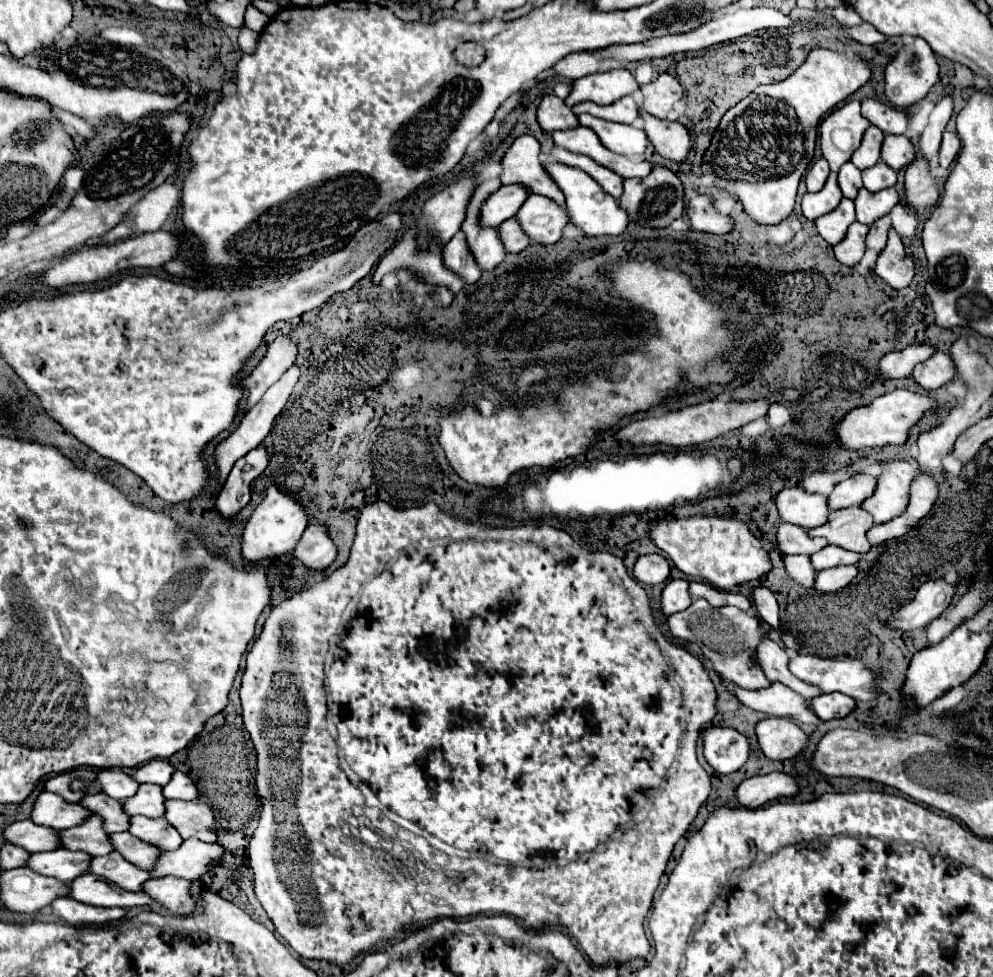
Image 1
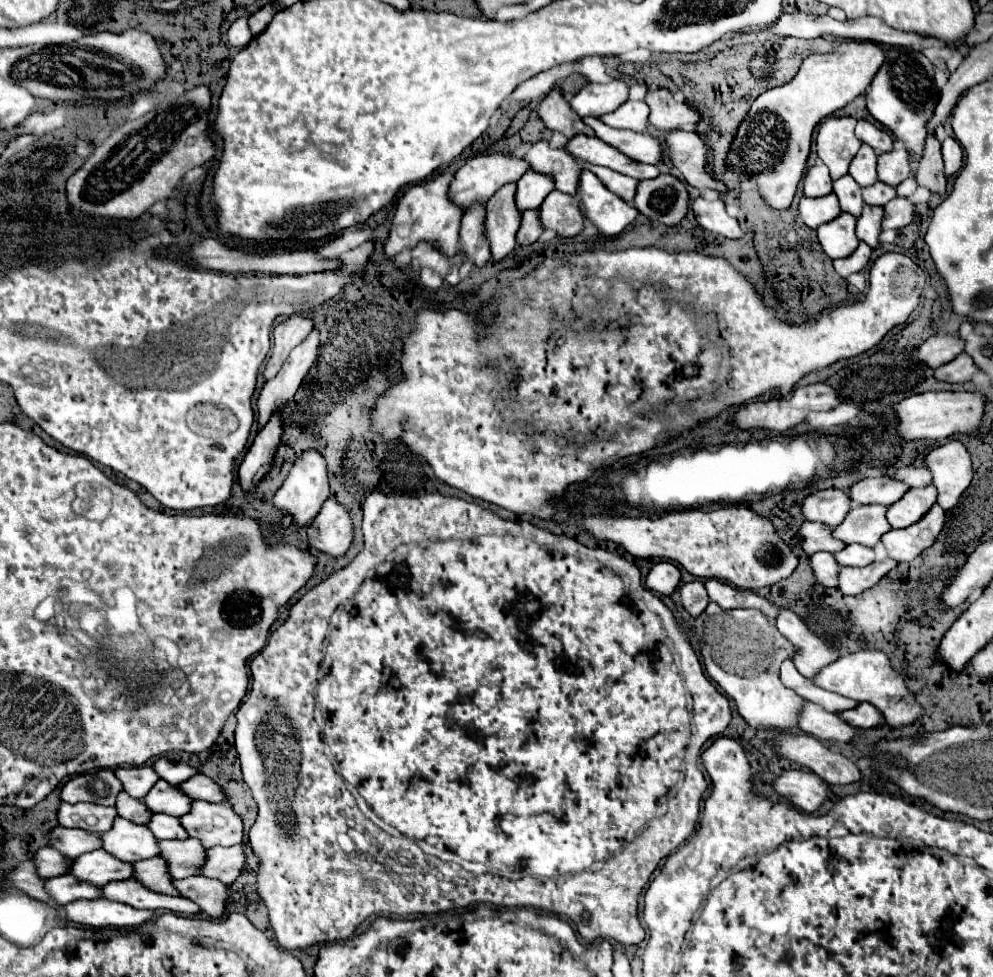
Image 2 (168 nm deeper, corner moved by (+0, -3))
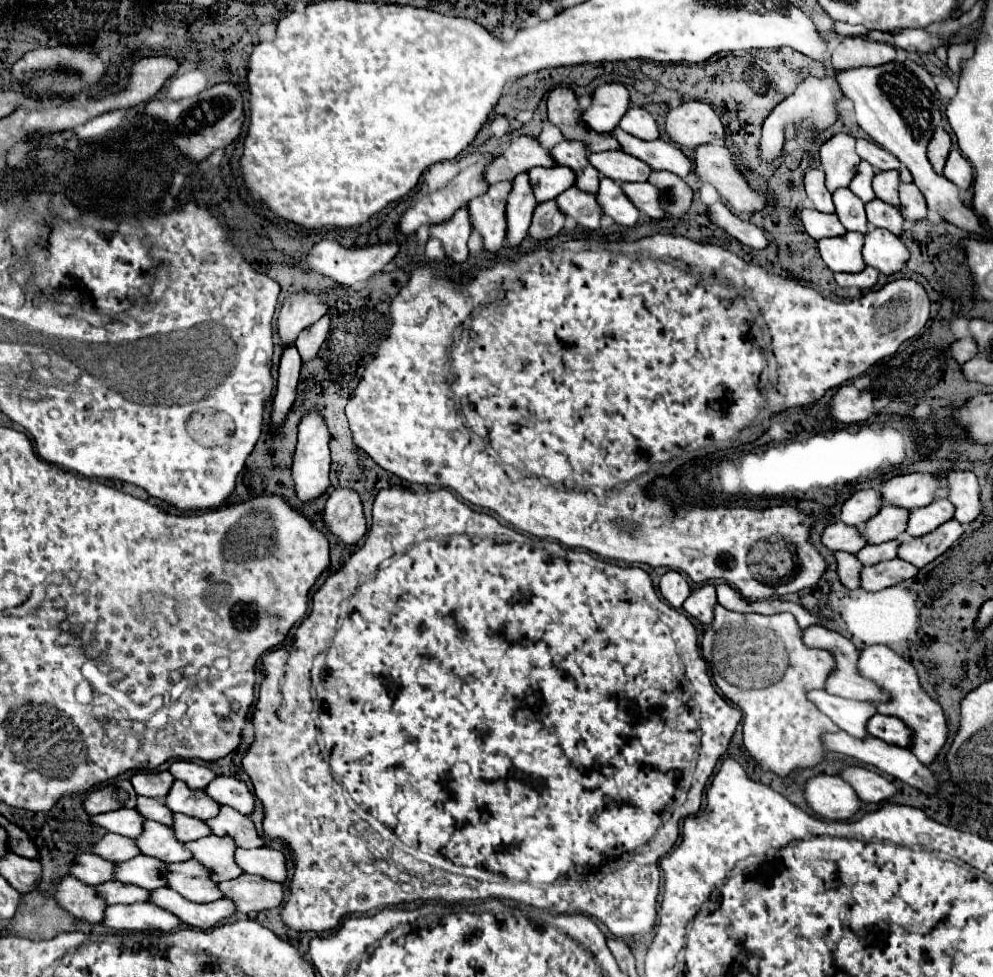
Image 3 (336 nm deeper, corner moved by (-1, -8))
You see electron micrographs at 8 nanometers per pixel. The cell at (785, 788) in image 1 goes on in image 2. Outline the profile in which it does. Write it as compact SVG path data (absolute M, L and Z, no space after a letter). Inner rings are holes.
M785 770L773 782L773 792L803 812L815 812L823 804L827 788L817 774L805 770Z

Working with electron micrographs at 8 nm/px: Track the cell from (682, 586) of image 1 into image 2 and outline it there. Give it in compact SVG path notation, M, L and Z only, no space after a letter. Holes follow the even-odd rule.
M695 580L695 582L691 582L691 584L681 584L681 586L679 586L679 594L681 594L681 604L683 604L683 608L685 608L691 616L699 616L699 614L705 610L707 602L709 602L707 592L705 592L705 586L703 586L701 580Z

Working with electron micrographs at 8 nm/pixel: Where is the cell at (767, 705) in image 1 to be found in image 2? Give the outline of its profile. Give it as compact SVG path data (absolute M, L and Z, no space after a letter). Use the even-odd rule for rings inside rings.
M807 702L799 710L797 726L805 732L815 736L817 740L839 740L839 742L851 742L855 736L855 728L847 722L839 720L835 714L823 710L821 706Z

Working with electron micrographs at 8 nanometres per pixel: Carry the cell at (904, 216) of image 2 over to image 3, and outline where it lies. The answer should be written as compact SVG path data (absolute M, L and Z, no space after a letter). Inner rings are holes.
M900 183L900 213L904 219L920 221L926 217L926 199L914 183Z

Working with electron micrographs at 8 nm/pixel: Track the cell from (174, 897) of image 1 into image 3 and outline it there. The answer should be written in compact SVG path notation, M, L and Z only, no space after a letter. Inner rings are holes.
M240 875L218 885L224 891L224 897L230 897L236 903L240 913L266 911L274 909L284 899L284 885L268 881L258 875Z

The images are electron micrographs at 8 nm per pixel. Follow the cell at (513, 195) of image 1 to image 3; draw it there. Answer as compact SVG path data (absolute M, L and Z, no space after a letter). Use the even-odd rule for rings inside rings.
M554 165L554 167L534 167L530 169L530 183L536 195L536 201L548 201L548 199L556 199L562 191L570 189L576 181L574 173L570 167L564 165Z

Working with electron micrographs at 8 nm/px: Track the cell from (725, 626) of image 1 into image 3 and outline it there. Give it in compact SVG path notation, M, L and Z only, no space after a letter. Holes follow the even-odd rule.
M716 605L716 617L702 641L702 651L708 655L712 673L718 675L714 683L744 713L744 747L756 759L756 763L778 777L788 777L794 769L812 769L826 757L826 747L822 743L824 733L836 733L838 727L818 711L818 707L808 699L812 689L826 689L826 679L836 669L836 661L826 649L806 647L802 641L802 627L796 623L792 613L776 615L756 615L756 613L736 613Z

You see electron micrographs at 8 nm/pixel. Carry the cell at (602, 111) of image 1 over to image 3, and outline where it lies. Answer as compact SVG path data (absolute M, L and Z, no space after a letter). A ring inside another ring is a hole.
M632 107L620 121L620 129L642 141L652 141L660 137L660 127L656 119L642 107Z

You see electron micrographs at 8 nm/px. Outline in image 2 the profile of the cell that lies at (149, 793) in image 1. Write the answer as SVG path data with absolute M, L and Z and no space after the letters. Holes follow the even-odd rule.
M157 780L157 784L143 798L143 802L151 812L163 812L169 816L183 816L191 804L189 796L181 794L177 786L165 784L165 780Z

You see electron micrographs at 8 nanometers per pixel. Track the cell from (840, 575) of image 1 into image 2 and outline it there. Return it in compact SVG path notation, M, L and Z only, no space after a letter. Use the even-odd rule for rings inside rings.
M887 558L885 562L873 562L869 566L863 566L863 568L841 568L839 570L839 584L837 588L843 592L843 594L861 594L865 590L869 590L871 586L875 586L893 566L897 566L895 560Z

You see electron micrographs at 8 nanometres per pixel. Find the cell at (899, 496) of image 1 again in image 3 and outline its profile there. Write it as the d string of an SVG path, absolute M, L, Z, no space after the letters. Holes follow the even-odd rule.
M936 499L930 505L914 509L910 513L910 525L906 533L910 537L922 537L926 533L932 533L936 527L950 521L952 517L954 517L954 505L948 499Z

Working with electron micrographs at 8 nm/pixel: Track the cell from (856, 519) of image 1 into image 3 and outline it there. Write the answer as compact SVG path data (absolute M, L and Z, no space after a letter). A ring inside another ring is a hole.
M884 505L882 511L866 521L866 529L862 531L868 537L868 543L882 543L900 537L908 527L908 509Z

